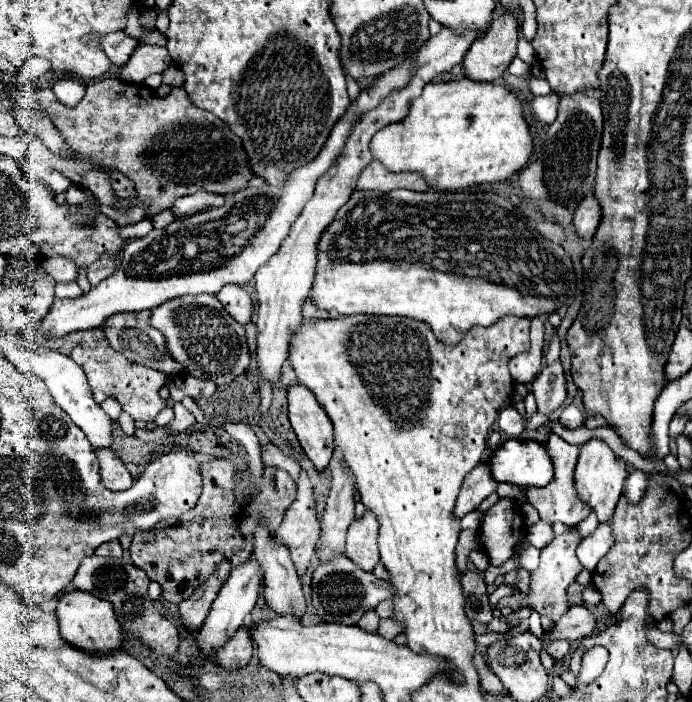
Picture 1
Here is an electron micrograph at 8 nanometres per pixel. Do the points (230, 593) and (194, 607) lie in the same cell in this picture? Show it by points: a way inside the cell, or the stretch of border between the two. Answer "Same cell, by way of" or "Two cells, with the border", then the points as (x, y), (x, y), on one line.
Two cells, with the border (198, 631), (205, 623), (207, 616), (209, 616), (211, 606), (221, 591), (223, 584), (227, 581), (232, 567)

